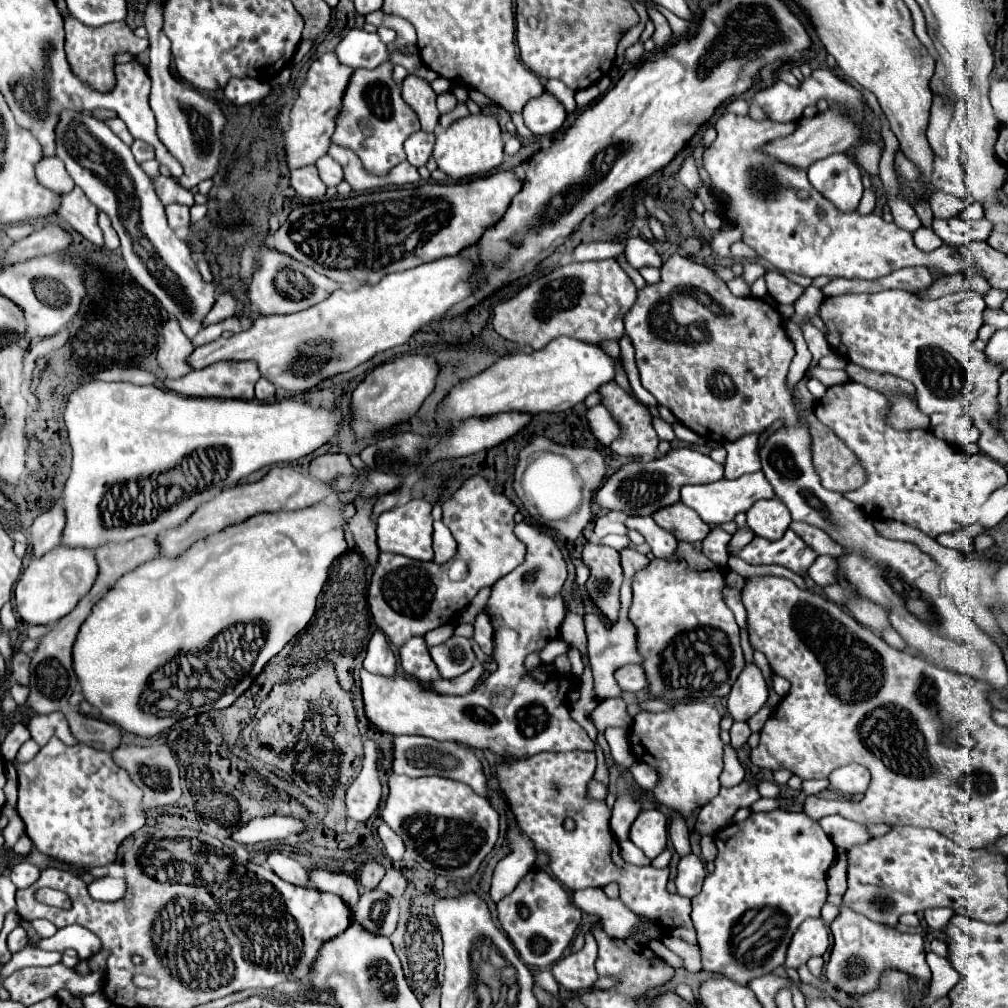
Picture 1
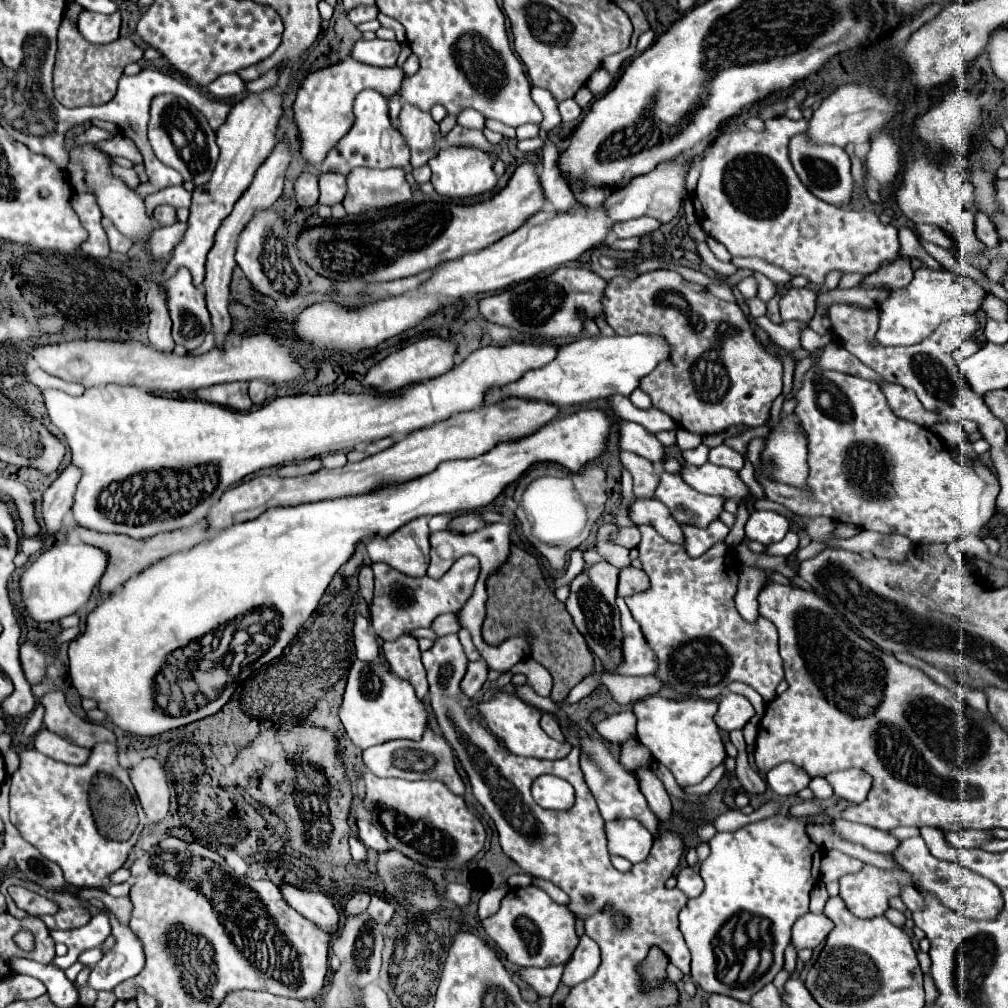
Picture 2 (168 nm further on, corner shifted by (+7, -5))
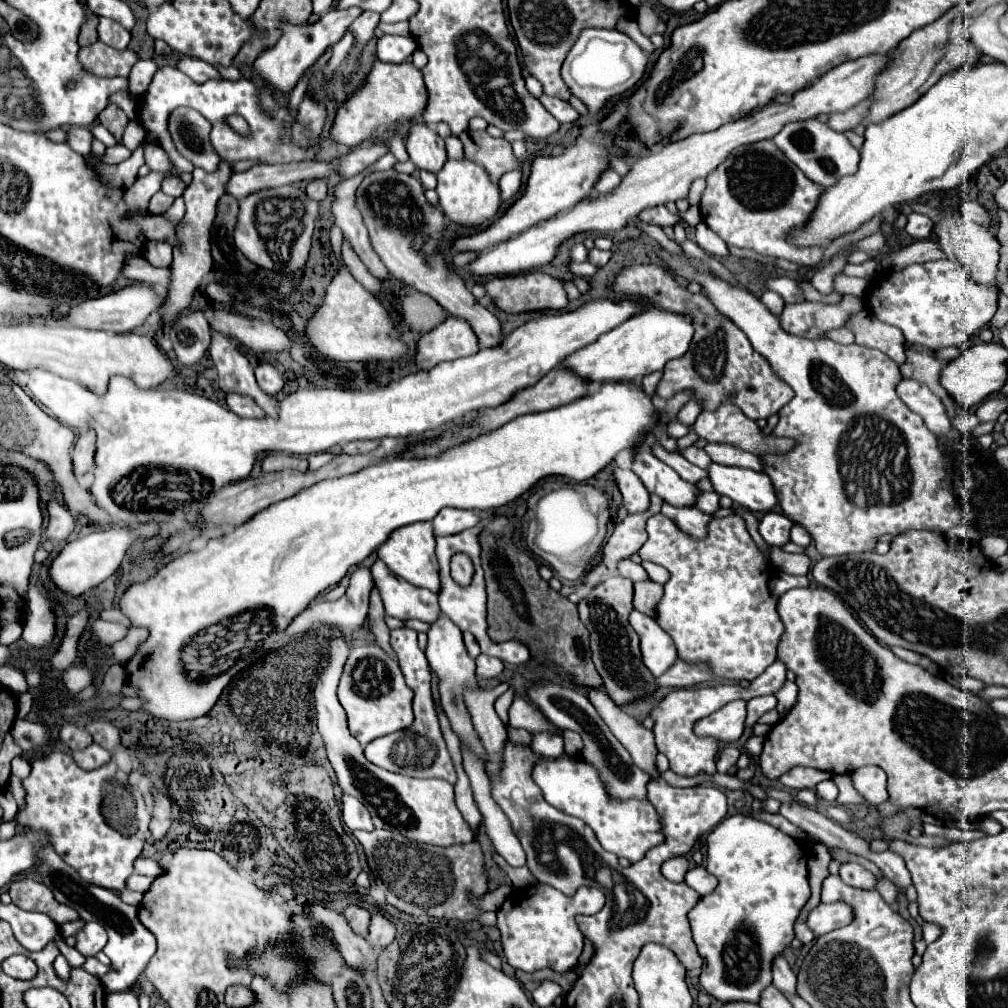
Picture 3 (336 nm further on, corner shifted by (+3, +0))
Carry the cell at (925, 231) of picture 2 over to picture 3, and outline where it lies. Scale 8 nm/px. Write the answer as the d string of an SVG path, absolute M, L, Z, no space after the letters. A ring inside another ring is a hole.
M912 213L908 215L908 223L906 223L906 233L914 239L928 239L932 235L934 223L920 213Z

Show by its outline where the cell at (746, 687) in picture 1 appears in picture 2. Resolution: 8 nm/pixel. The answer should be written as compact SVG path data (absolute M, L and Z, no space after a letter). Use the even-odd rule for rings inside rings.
M728 692L720 700L722 702L718 706L718 712L716 712L714 720L726 732L740 730L754 716L754 708L752 708L750 700L746 696L742 696L742 694Z

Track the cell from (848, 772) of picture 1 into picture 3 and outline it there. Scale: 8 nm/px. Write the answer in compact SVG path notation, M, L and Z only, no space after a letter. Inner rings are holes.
M876 765L860 767L852 773L852 781L854 781L854 787L858 789L858 793L864 795L870 805L880 805L880 803L888 801L886 775L880 767L876 767Z

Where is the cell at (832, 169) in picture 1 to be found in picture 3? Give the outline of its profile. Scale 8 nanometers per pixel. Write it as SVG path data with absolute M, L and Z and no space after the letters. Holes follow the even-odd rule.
M818 119L788 123L776 137L774 143L784 151L784 155L814 183L822 187L834 185L840 177L850 175L856 171L860 163L858 149L852 147L852 143L846 139L844 133L838 133L830 129L826 123L820 123Z

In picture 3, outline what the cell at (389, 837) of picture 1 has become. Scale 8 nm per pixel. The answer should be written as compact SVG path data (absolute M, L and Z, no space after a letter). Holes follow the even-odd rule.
M342 795L342 819L346 823L348 829L364 829L364 831L372 831L372 819L370 819L370 811L352 795Z

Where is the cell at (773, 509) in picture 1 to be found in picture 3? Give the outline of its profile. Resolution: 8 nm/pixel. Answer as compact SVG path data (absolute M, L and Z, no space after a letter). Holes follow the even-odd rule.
M770 511L762 517L760 521L760 535L764 537L764 541L768 545L786 545L790 541L790 529L792 529L792 521L780 513L780 511Z

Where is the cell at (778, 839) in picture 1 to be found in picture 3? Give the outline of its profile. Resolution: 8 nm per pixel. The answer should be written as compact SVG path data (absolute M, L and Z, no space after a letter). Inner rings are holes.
M732 815L720 821L708 835L708 863L706 869L718 877L718 887L700 899L700 903L690 911L690 927L694 933L694 943L704 961L700 985L702 989L722 1003L748 1001L758 1003L760 993L772 983L770 965L776 955L784 951L794 939L794 921L800 909L810 899L808 869L806 863L810 851L802 847L800 841L774 829L772 825L752 819L750 815Z

